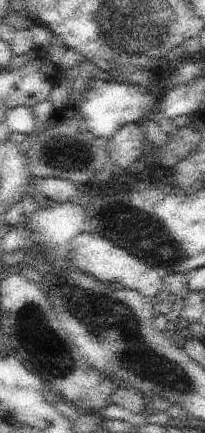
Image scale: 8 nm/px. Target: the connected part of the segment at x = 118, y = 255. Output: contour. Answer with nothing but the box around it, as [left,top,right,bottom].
[69,231,165,299]

